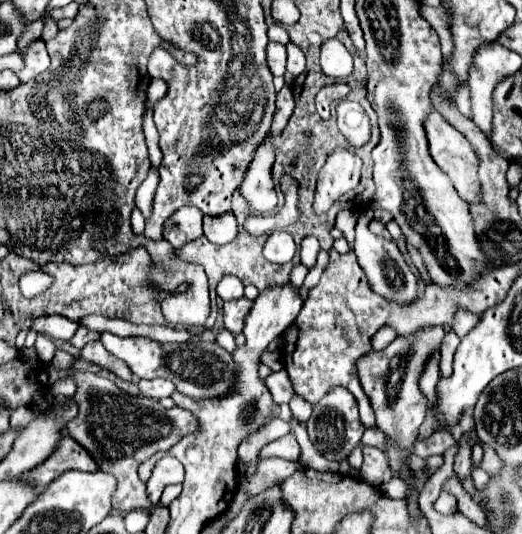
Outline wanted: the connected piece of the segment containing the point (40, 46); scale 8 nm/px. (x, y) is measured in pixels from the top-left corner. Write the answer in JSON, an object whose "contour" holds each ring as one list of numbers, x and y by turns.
{"contour":[[36,40,28,46,28,54,26,54,26,66,24,70,18,72,20,82,28,82,32,78,36,78,38,74,42,74,48,66,50,66,50,56,46,52,46,46,42,40]]}

